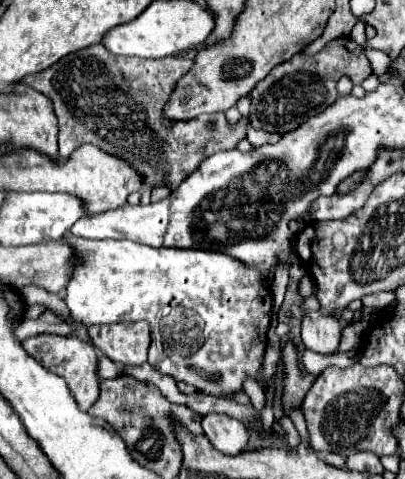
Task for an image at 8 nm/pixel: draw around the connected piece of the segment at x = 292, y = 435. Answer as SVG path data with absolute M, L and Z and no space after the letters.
M283 417L283 419L279 419L279 423L285 427L285 431L287 431L287 437L283 439L291 449L295 449L299 443L301 443L301 435L297 433L297 429L295 429L295 425L293 425L293 421L289 419L289 417Z

